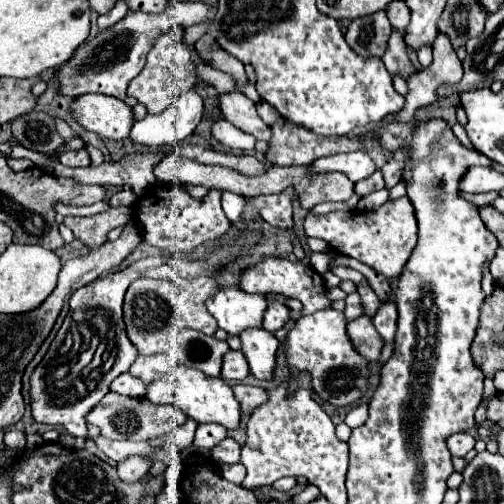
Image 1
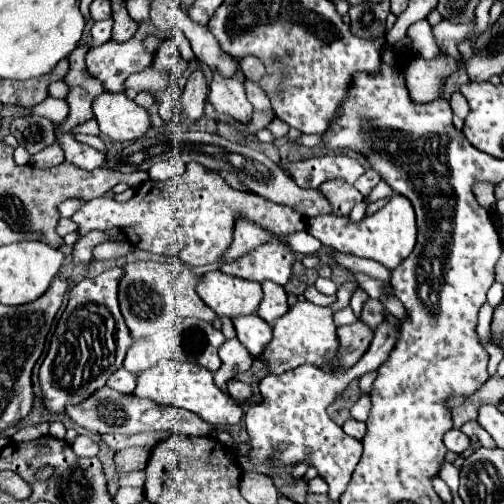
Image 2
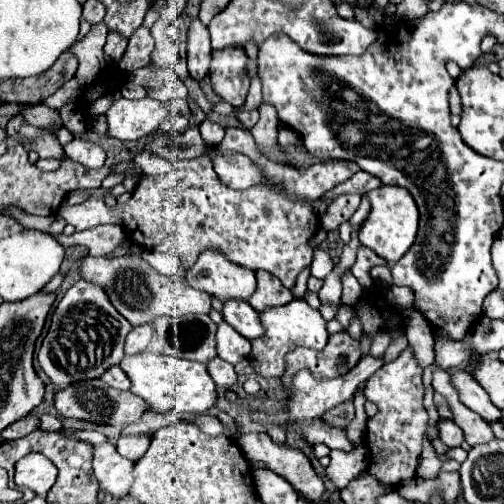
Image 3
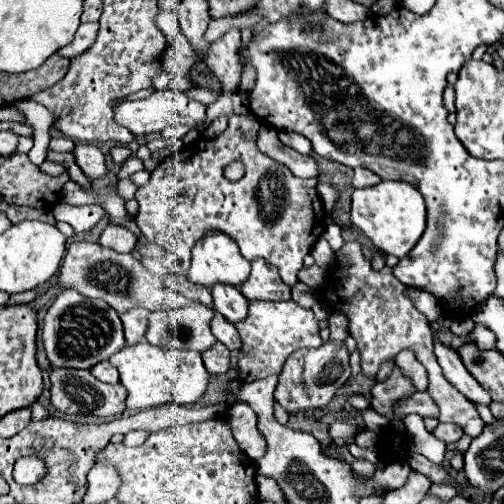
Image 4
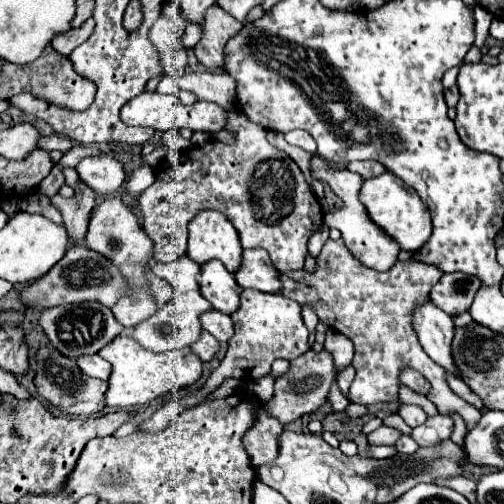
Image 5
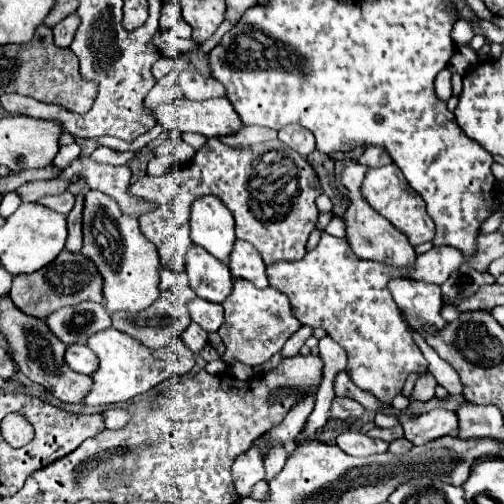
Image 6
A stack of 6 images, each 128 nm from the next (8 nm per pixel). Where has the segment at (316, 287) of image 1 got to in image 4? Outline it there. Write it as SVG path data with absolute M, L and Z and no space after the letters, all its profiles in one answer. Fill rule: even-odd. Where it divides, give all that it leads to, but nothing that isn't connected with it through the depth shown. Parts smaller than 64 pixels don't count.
M231 114L228 120L230 124L224 134L216 138L198 138L194 144L186 146L180 154L160 162L160 166L152 172L150 182L136 190L136 200L140 208L134 220L140 232L146 236L146 240L166 250L164 260L170 274L186 274L190 268L194 244L208 232L216 230L230 236L238 244L240 254L248 262L264 258L268 264L278 268L280 278L288 286L294 286L298 282L298 272L302 270L304 256L310 252L310 248L326 228L326 212L320 206L320 196L316 192L318 178L312 180L296 178L282 164L276 164L268 160L268 156L262 156L260 150L256 148L256 130L260 128L258 120L250 118L248 114ZM234 160L240 160L246 166L246 174L238 182L230 182L222 176L224 166ZM58 202L52 212L56 220L68 222L76 234L92 229L105 213L99 205L72 206L66 202Z

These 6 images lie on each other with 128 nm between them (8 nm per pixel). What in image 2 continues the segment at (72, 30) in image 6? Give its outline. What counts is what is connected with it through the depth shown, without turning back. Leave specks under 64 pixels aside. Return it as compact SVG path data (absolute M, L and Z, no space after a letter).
M106 18L106 20L100 20L94 24L92 28L92 46L100 46L104 42L108 42L112 38L112 24L114 20L112 18Z

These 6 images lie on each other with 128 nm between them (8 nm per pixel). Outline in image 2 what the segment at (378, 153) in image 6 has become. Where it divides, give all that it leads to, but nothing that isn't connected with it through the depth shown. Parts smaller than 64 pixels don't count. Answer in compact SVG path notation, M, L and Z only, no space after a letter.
M370 168L370 170L366 170L366 172L354 182L354 186L356 186L356 190L358 190L362 196L368 196L378 182L380 182L380 174Z

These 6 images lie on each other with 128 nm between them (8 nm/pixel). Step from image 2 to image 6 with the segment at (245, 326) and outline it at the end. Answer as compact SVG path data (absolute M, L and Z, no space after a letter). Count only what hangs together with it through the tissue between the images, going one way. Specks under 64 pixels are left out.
M190 246L186 258L186 276L198 298L222 304L232 292L232 274L226 264L208 256L202 248Z

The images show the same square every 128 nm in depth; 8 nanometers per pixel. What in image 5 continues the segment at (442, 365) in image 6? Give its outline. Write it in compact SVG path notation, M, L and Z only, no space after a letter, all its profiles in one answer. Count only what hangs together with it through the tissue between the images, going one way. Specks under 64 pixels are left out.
M448 374L448 382L450 382L450 388L452 388L452 392L454 394L458 394L460 398L464 398L466 402L470 402L474 408L478 408L478 410L482 410L484 408L484 404L482 404L482 400L462 382L462 380L458 380L458 378L452 378L452 374Z

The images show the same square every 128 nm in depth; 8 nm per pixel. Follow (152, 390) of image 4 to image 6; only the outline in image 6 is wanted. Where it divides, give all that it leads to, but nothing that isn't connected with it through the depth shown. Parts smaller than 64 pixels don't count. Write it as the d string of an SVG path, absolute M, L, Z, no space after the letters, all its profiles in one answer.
M108 328L108 332L98 332L96 336L90 336L88 346L100 358L100 368L96 374L92 374L94 386L92 392L86 396L86 406L130 402L132 398L150 392L154 386L168 378L188 374L194 366L194 352L188 350L182 340L172 340L172 344L162 350L150 350L126 336L124 332Z

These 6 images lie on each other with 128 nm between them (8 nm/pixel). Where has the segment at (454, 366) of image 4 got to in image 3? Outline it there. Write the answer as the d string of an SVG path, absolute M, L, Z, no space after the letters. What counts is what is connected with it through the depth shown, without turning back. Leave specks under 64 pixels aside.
M460 368L452 370L450 376L452 376L452 384L456 384L460 402L464 406L468 406L476 414L480 414L488 424L502 420L502 412L490 402L486 390L472 376L468 376L466 372L460 372Z

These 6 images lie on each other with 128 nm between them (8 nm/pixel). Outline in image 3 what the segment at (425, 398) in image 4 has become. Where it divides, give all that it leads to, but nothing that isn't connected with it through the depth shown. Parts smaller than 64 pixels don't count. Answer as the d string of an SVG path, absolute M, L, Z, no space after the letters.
M434 394L434 404L436 404L438 414L440 414L442 418L452 420L452 410L450 410L450 406L448 406L448 400L446 400L442 394Z

